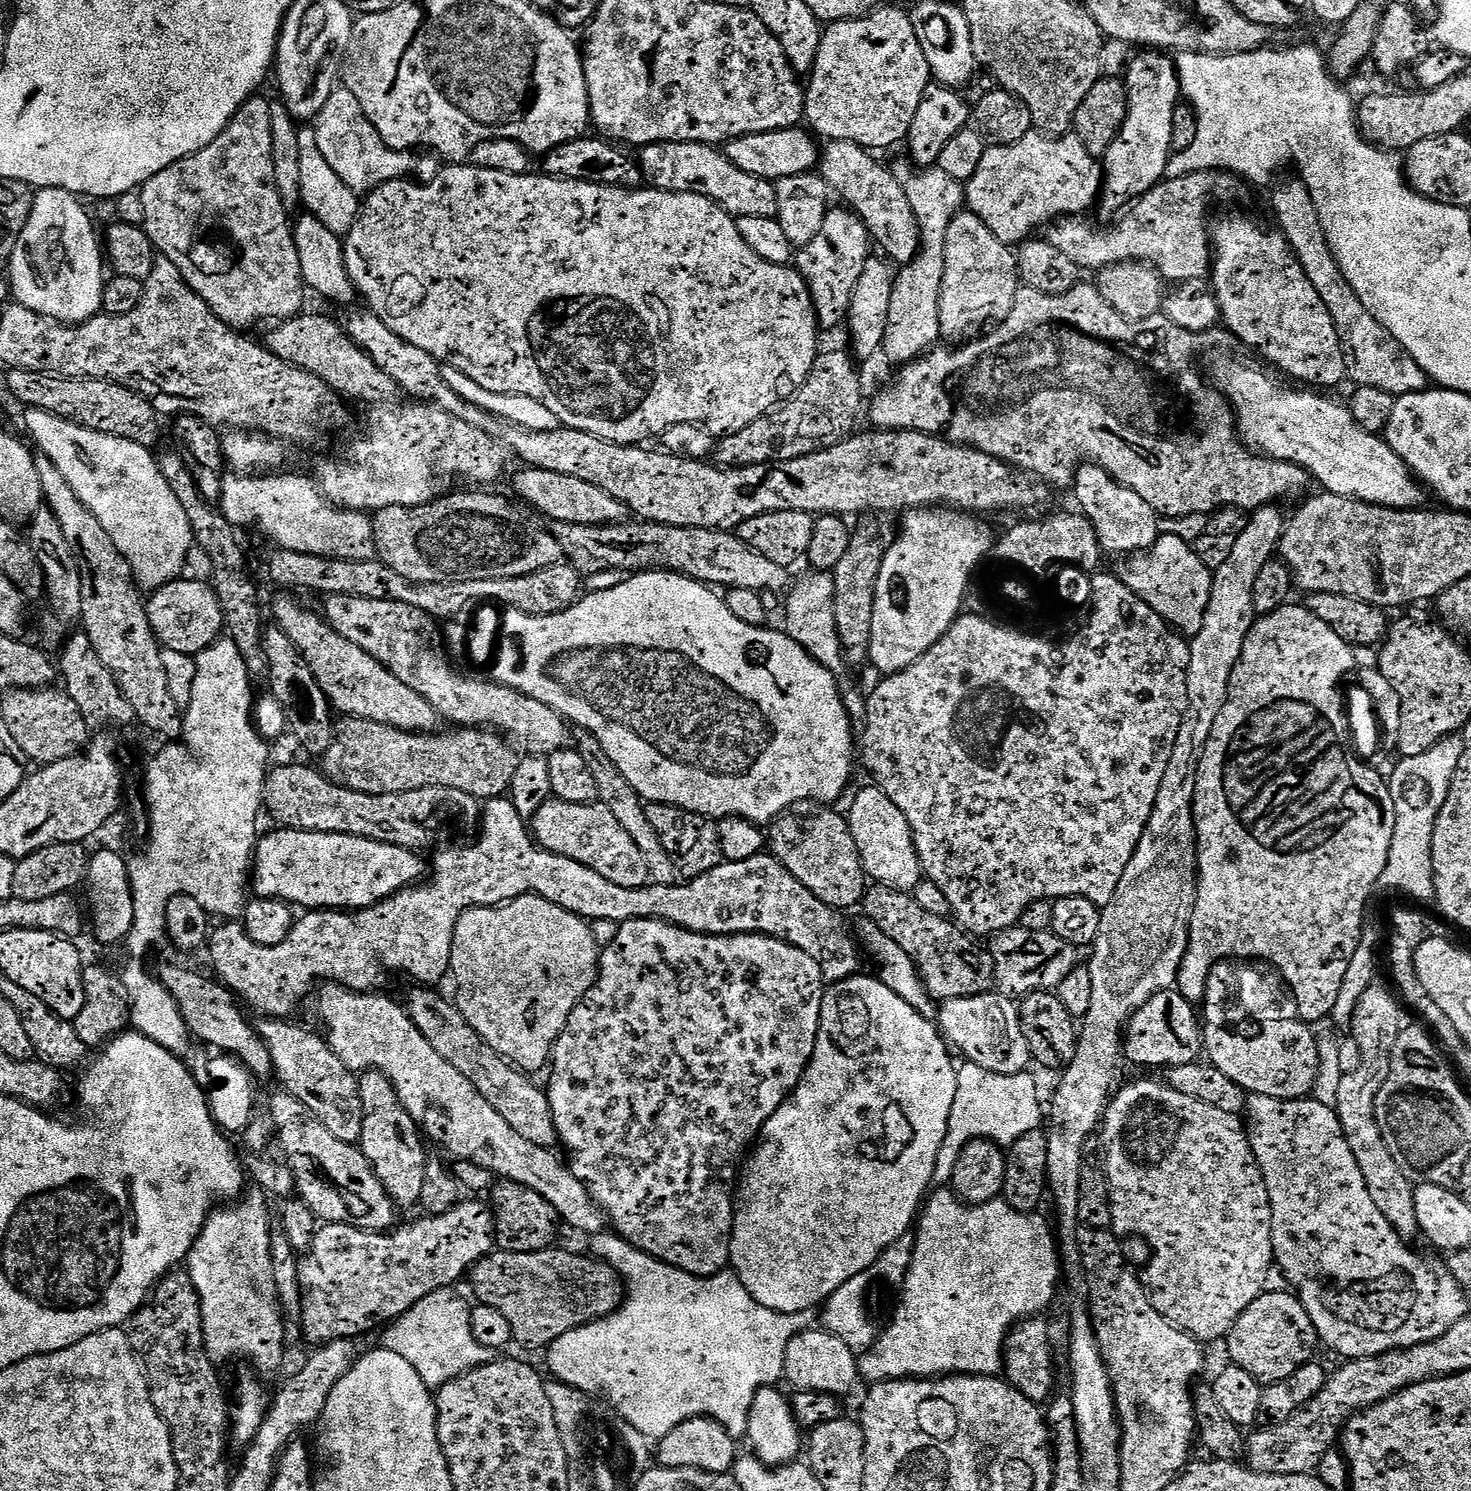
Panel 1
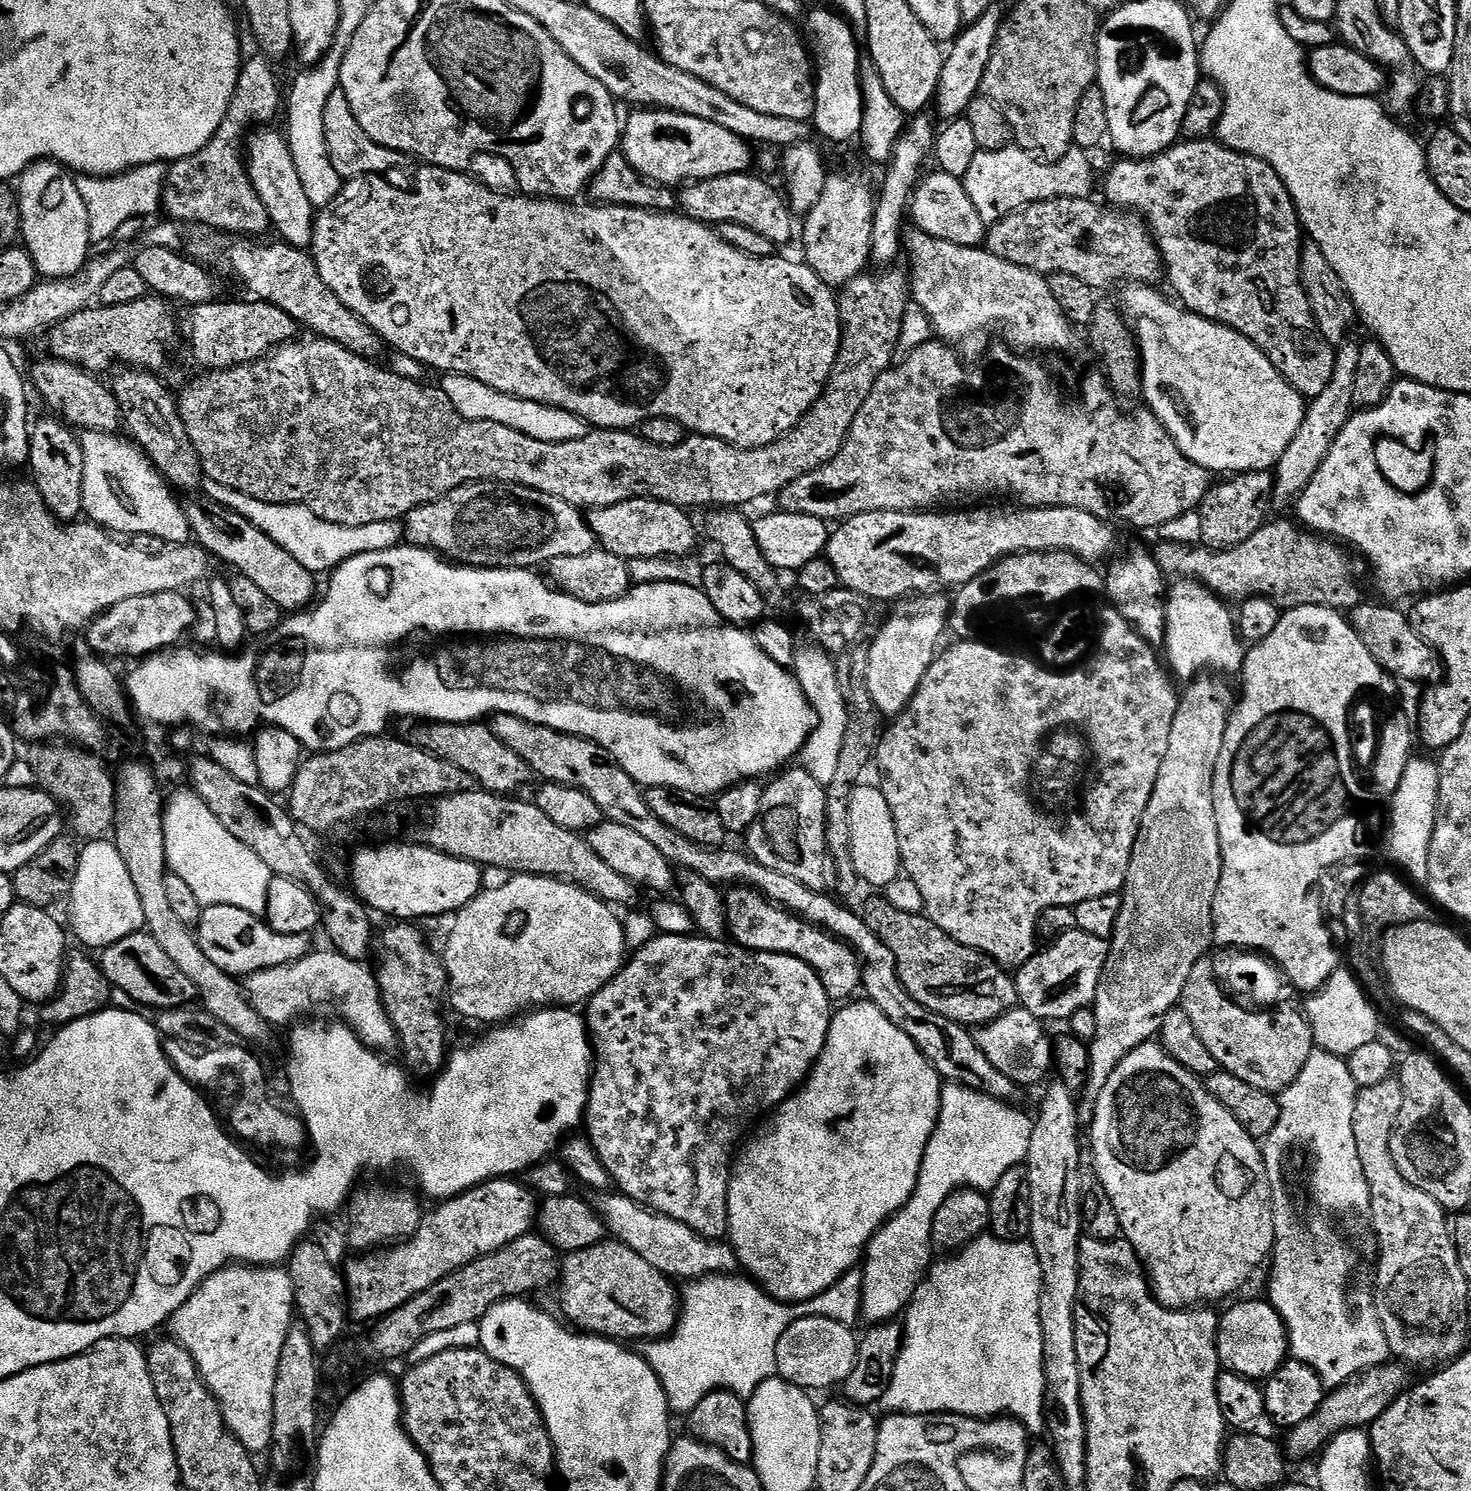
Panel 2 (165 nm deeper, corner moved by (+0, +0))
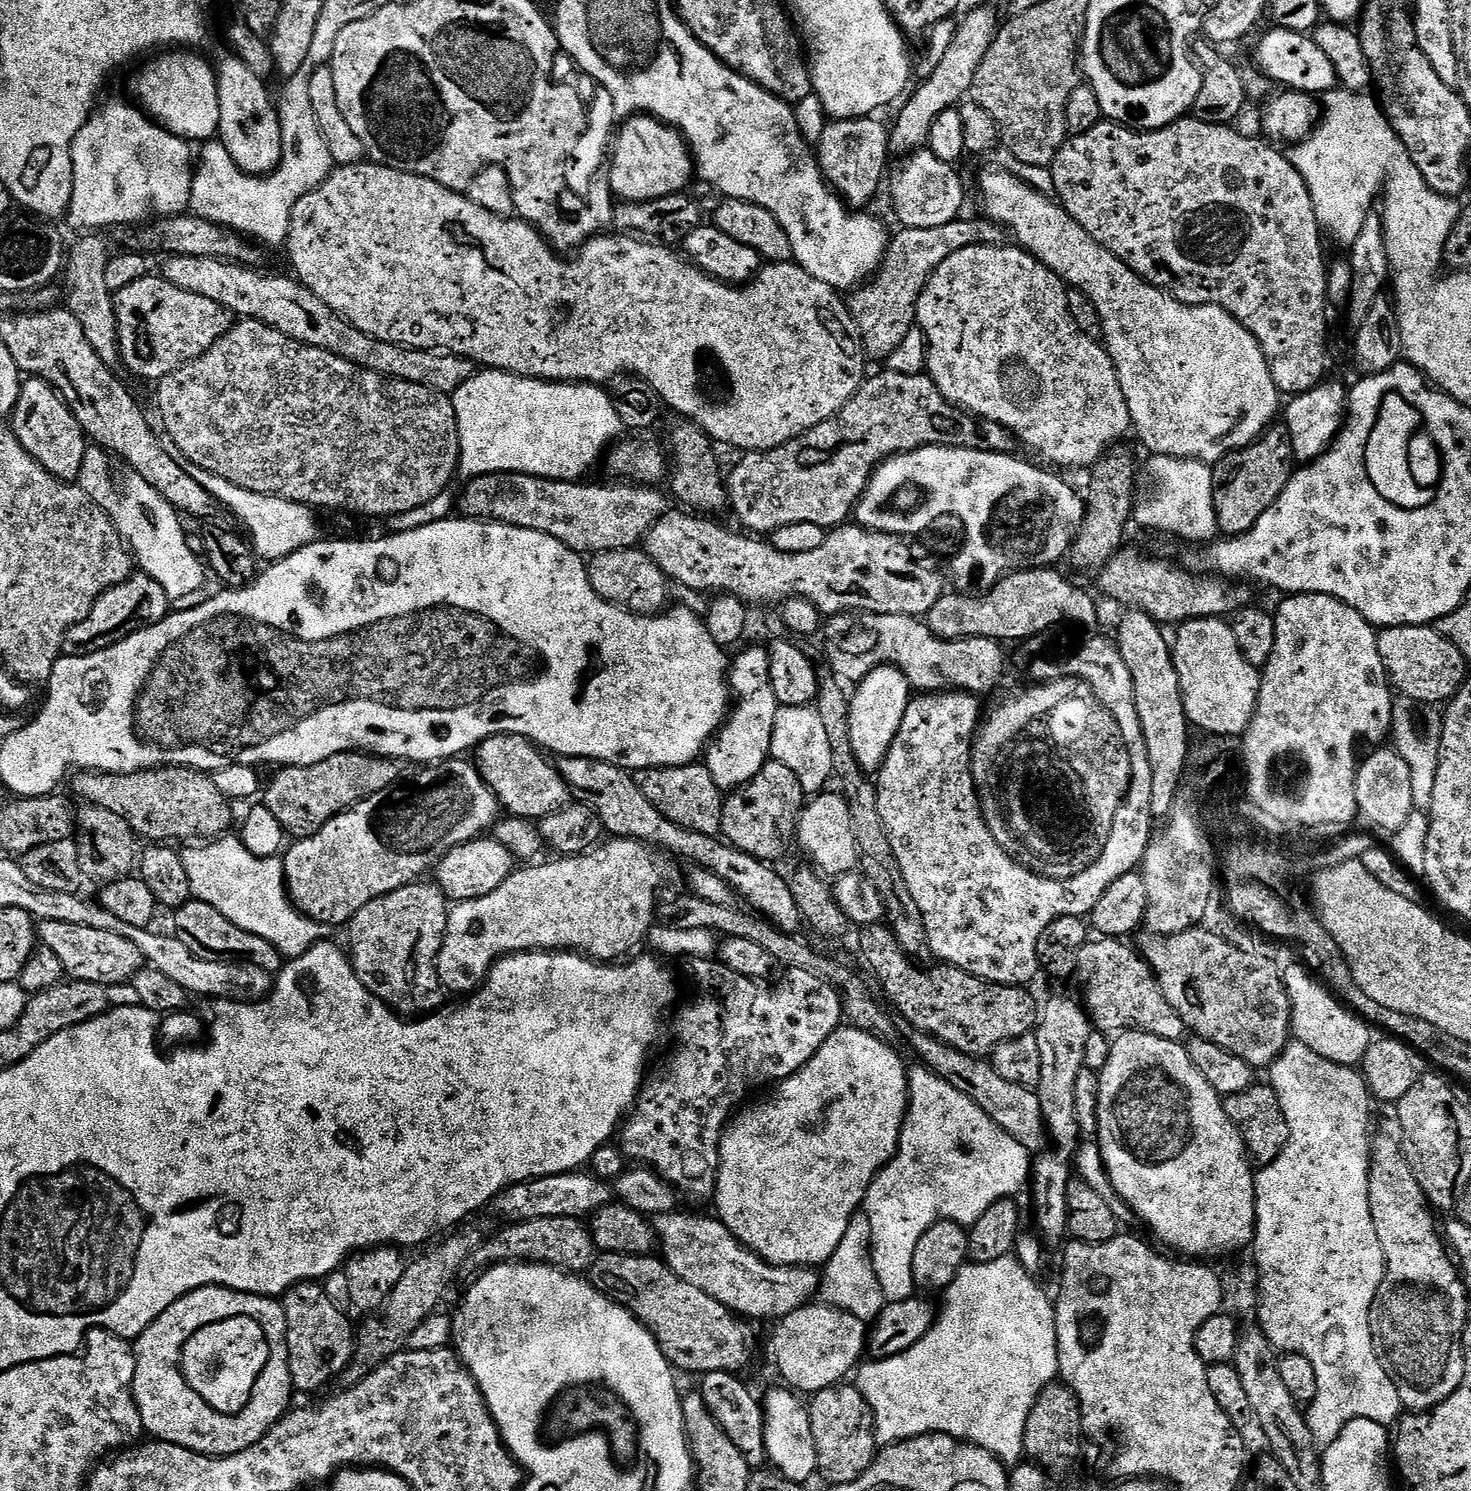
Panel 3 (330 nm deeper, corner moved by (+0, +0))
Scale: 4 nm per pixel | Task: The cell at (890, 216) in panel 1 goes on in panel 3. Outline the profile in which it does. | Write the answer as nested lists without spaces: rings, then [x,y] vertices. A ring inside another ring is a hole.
[[[966,246],[936,267],[916,300],[916,324],[925,336],[926,370],[947,403],[1002,425],[1019,443],[1049,460],[1044,462],[1057,464],[1052,465],[1057,469],[1080,468],[1115,445],[1132,424],[1118,370],[1107,347],[1080,329],[1064,281],[1023,248],[1008,247]]]

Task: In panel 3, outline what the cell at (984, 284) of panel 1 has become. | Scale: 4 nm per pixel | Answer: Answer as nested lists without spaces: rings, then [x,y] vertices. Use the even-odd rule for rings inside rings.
[[[927,150],[913,151],[907,159],[892,180],[892,208],[899,223],[905,228],[929,228],[957,219],[964,208],[964,184],[957,169]]]

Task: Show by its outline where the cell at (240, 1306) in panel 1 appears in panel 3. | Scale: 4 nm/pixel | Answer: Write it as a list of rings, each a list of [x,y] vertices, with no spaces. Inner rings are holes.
[[[232,1292],[232,1305],[226,1309],[227,1315],[253,1319],[253,1345],[259,1348],[261,1358],[256,1372],[254,1390],[248,1406],[238,1414],[222,1414],[208,1407],[206,1398],[195,1396],[188,1404],[196,1412],[196,1429],[192,1433],[184,1432],[192,1440],[192,1452],[211,1454],[221,1457],[228,1453],[240,1452],[260,1439],[289,1411],[293,1403],[294,1389],[292,1371],[288,1365],[288,1323],[284,1305],[271,1296],[252,1296],[249,1292]],[[289,1403],[289,1404],[288,1404]],[[221,1436],[221,1437],[220,1437]],[[224,1439],[224,1440],[223,1440]]]

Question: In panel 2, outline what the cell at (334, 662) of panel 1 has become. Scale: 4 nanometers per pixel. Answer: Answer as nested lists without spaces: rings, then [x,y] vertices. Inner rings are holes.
[[[428,722],[417,728],[420,729],[410,736],[411,743],[418,748],[423,748],[431,756],[450,762],[450,766],[458,766],[458,770],[466,773],[485,792],[519,793],[516,791],[527,782],[528,776],[530,777],[528,763],[518,758],[518,754],[514,754],[514,750],[510,750],[506,742],[497,738],[487,723],[438,724]]]

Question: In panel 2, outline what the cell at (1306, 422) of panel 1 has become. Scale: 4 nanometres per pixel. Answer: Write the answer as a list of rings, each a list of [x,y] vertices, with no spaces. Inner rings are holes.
[[[1128,284],[1119,289],[1121,292],[1118,311],[1123,316],[1130,332],[1135,336],[1136,345],[1139,348],[1142,400],[1148,411],[1152,412],[1161,426],[1167,430],[1169,441],[1176,444],[1178,450],[1186,458],[1190,458],[1190,462],[1202,466],[1210,474],[1266,472],[1275,469],[1276,463],[1286,452],[1286,446],[1290,446],[1294,434],[1298,432],[1298,426],[1302,426],[1306,411],[1305,397],[1301,396],[1298,390],[1294,390],[1294,386],[1290,386],[1287,378],[1272,365],[1270,358],[1266,358],[1266,354],[1258,345],[1250,342],[1250,338],[1246,338],[1240,332],[1235,332],[1233,328],[1227,328],[1225,324],[1219,324],[1217,320],[1207,320],[1204,316],[1189,312],[1187,308],[1171,299],[1168,301],[1158,289],[1159,287],[1147,284]]]

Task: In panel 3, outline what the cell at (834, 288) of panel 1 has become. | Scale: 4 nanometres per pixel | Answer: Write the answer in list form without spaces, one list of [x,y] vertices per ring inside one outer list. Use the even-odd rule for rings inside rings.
[[[873,117],[841,120],[838,121],[838,128],[832,126],[832,130],[823,136],[826,142],[819,142],[816,153],[825,179],[849,205],[867,205],[864,203],[875,194],[890,155],[891,133],[887,125],[884,126]]]

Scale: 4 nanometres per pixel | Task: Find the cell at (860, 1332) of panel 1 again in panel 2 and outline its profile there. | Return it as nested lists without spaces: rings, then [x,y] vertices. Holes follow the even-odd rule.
[[[948,1082],[941,1087],[940,1117],[924,1151],[914,1194],[899,1212],[893,1214],[872,1235],[872,1241],[862,1257],[860,1316],[864,1320],[868,1319],[869,1325],[895,1321],[912,1301],[916,1287],[925,1279],[930,1267],[928,1248],[932,1244],[932,1219],[938,1206],[946,1202],[948,1195],[956,1188],[975,1188],[978,1192],[991,1193],[992,1187],[996,1185],[998,1178],[1002,1178],[1002,1174],[1006,1174],[1006,1170],[1021,1167],[1027,1161],[1034,1120],[1031,1115],[1027,1116],[1016,1108],[1018,1107],[1011,1103],[995,1100],[986,1092],[966,1088],[961,1084]]]

